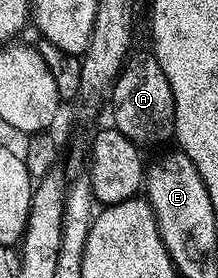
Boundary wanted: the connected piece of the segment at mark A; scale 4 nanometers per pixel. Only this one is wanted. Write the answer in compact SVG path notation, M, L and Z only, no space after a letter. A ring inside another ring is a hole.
M151 52L134 53L121 68L116 82L111 87L113 98L112 125L123 136L127 136L138 147L157 146L174 137L175 100L171 92L171 84L167 84L167 76L163 76L163 68L159 68L157 58Z

